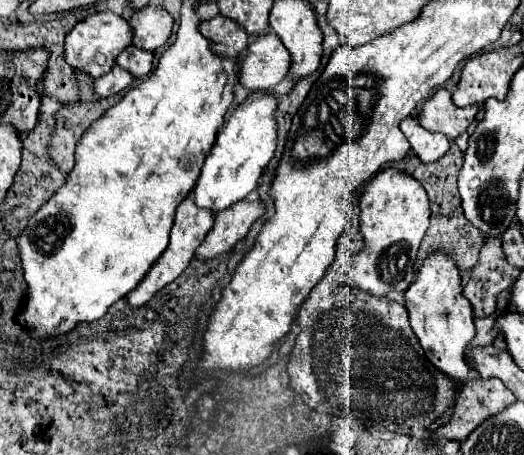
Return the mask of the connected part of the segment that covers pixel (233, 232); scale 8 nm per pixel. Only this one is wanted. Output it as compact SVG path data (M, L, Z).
M240 200L240 204L234 204L232 208L218 212L214 218L214 228L208 232L200 248L196 248L198 260L210 260L218 254L224 254L232 250L250 230L252 222L264 214L264 206L248 200Z

